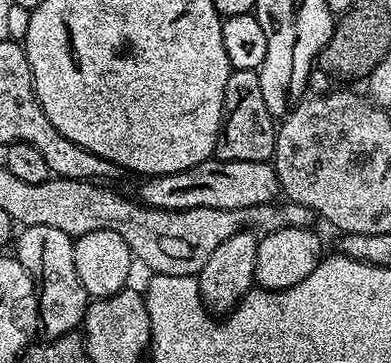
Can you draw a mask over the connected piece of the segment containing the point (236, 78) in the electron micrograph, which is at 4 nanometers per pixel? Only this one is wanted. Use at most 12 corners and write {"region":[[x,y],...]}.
{"region":[[233,70],[215,158],[269,162],[277,120],[259,70]]}

